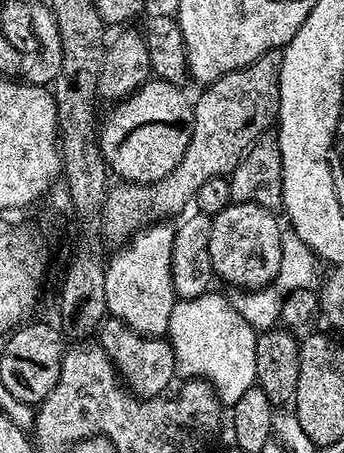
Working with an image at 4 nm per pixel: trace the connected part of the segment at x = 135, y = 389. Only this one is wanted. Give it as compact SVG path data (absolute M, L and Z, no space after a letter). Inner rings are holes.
M108 315L99 325L98 336L98 347L111 359L120 381L133 395L144 398L164 395L170 389L167 387L177 380L175 355L170 340L161 336L143 336L113 315Z

